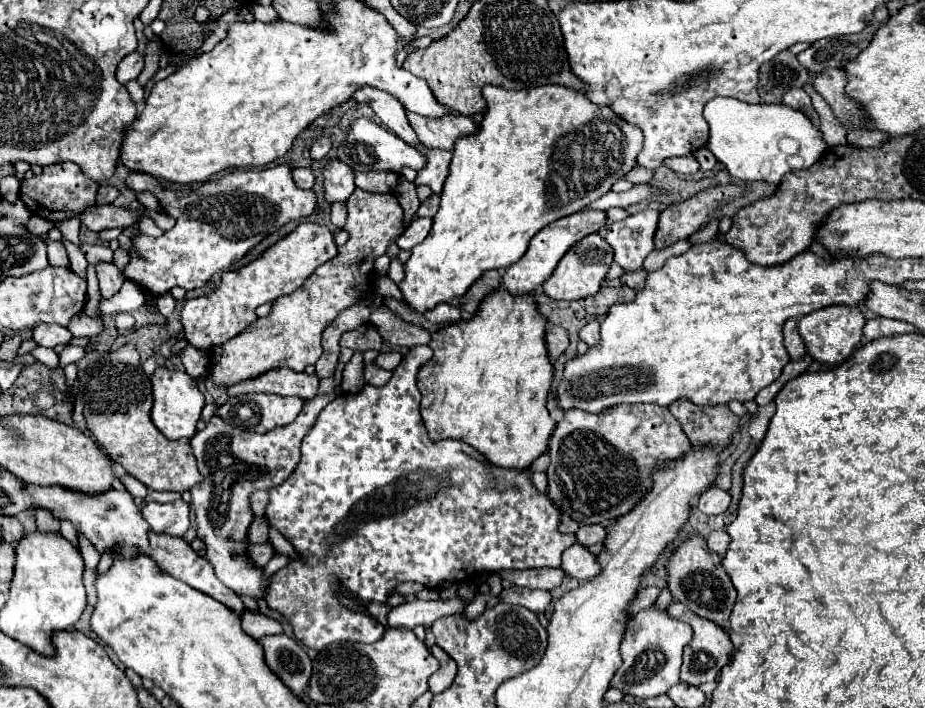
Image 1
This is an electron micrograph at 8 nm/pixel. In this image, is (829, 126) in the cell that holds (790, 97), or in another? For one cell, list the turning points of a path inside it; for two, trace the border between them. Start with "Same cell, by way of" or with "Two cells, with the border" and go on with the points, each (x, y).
Two cells, with the border (804, 87), (804, 90), (806, 90), (806, 92), (810, 94), (812, 104), (817, 114), (819, 114), (821, 121), (820, 124)

